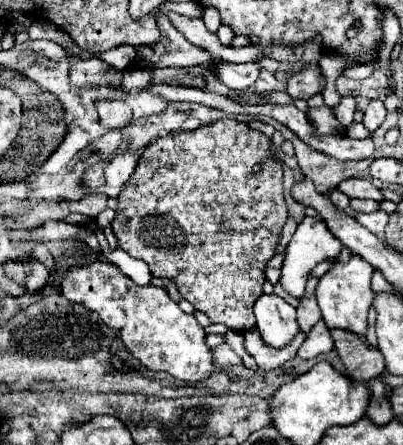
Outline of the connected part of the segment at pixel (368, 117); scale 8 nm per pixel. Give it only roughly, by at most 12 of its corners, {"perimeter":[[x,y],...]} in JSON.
{"perimeter":[[371,101],[363,115],[363,125],[375,131],[385,121],[381,101]]}

